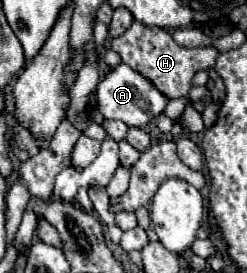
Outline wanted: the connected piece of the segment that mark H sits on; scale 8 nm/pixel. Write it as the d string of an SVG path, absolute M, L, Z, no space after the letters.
M137 21L131 23L131 27L115 37L111 41L111 49L121 55L123 63L141 73L145 79L149 79L167 99L177 99L189 95L189 89L193 87L191 81L197 71L201 69L213 69L215 59L219 51L213 45L201 45L201 47L181 47L175 43L173 35L165 29L149 29Z

